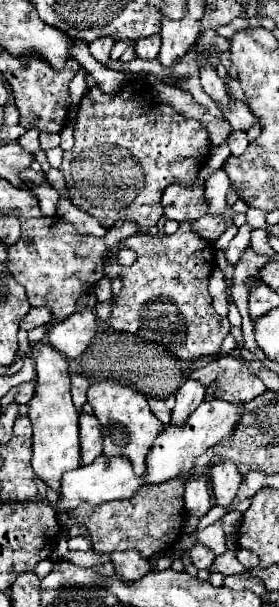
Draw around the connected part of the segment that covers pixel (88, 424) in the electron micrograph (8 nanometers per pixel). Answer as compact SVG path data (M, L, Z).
M81 414L79 418L81 428L81 452L83 452L83 464L91 464L101 452L103 452L103 436L101 436L101 424L95 414Z

